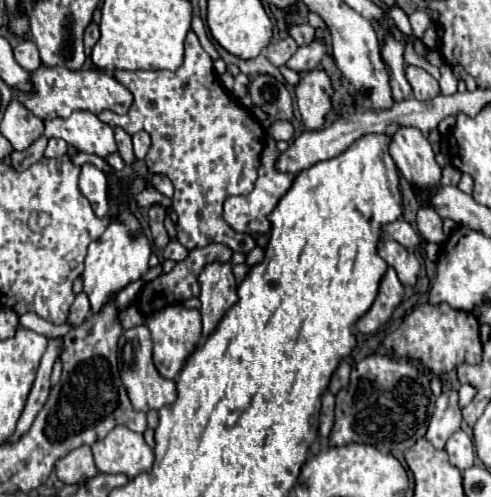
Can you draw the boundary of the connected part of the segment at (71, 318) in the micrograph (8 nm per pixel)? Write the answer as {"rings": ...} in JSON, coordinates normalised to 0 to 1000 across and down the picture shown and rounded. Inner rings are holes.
{"rings":[[[159,592],[151,612],[143,616],[143,628],[138,628],[138,640],[134,640],[134,652],[143,652],[147,660],[159,660],[175,640],[183,636],[183,608],[175,600],[175,592]]]}

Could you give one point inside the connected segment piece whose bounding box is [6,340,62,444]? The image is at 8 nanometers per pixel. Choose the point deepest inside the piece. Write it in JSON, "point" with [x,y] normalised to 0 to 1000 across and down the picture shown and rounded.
{"point":[79,791]}

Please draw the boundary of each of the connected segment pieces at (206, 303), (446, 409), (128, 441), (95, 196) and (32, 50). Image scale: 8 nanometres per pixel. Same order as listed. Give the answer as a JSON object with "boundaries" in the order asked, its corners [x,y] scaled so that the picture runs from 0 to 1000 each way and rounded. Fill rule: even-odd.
{"boundaries":[[[[432,527],[403,555],[407,567],[407,632],[415,652],[415,676],[424,676],[456,636],[456,628],[485,604],[481,563],[473,551],[473,531]]],[[[912,785],[912,789],[900,789],[888,805],[888,825],[876,841],[876,853],[872,853],[872,869],[868,869],[868,885],[900,905],[908,885],[929,869],[937,865],[937,853],[941,853],[941,825],[933,817],[933,789],[929,785]]],[[[257,857],[232,861],[212,885],[187,893],[187,913],[200,950],[253,954],[261,962],[305,950],[314,934],[314,909],[301,901],[289,873]]],[[[171,330],[163,346],[163,386],[183,402],[191,427],[200,435],[212,435],[224,423],[216,386],[220,386],[220,366],[208,342],[200,342],[191,330]]],[[[65,80],[41,85],[29,97],[29,113],[33,113],[33,125],[57,145],[77,141],[77,133],[81,133],[81,109],[77,109],[77,97],[73,97],[73,89]]]]}

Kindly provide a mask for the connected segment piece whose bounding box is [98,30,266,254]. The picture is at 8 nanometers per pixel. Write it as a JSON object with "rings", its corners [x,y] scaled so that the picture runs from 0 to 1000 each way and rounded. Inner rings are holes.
{"rings":[[[391,60],[379,72],[375,97],[375,129],[358,145],[236,141],[236,161],[273,189],[273,209],[253,233],[204,225],[200,237],[261,270],[277,270],[281,262],[305,266],[310,294],[297,330],[305,346],[330,346],[354,370],[350,414],[363,431],[358,479],[371,495],[395,503],[444,487],[460,491],[473,507],[505,511],[521,487],[509,471],[489,471],[456,447],[452,406],[473,390],[513,386],[542,270],[509,225],[452,181],[432,145],[432,117],[415,105]]]}

